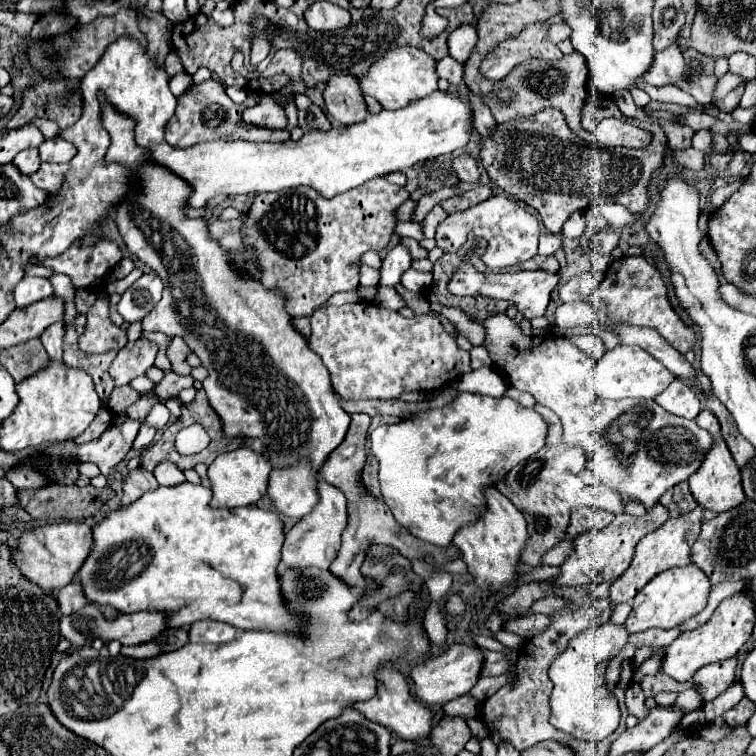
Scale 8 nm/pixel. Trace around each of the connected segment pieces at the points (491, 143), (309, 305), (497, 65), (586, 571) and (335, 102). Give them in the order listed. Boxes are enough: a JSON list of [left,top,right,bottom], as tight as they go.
[[480,109,666,233],[208,177,410,315],[480,23,562,79],[550,507,668,587],[324,75,368,125]]

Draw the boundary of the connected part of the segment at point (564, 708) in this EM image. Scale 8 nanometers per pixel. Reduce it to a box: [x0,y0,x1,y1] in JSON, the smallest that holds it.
[550,623,628,743]

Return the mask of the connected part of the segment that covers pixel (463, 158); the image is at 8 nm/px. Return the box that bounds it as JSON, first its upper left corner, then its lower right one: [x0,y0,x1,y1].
[452,155,480,183]

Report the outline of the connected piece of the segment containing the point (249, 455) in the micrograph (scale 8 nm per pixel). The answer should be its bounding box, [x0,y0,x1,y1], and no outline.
[208,447,272,509]

